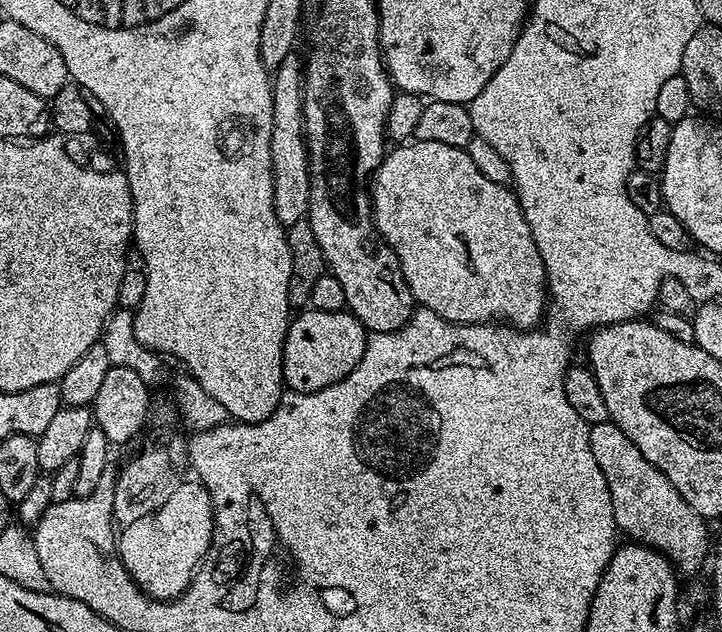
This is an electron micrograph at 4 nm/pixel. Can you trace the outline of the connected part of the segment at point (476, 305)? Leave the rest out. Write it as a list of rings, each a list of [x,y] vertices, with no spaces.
[[[417,139],[393,148],[372,177],[372,214],[381,238],[398,254],[413,301],[451,324],[499,322],[521,330],[537,327],[546,316],[548,276],[515,191],[485,178],[463,148]]]

